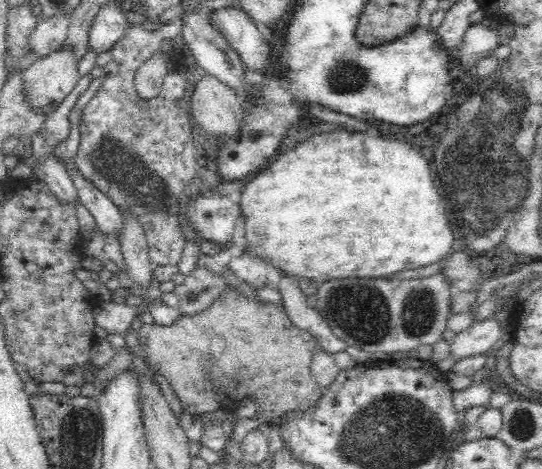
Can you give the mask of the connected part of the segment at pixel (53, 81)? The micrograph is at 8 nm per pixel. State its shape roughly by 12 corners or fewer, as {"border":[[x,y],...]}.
{"border":[[69,45],[23,71],[28,103],[53,112],[72,91],[80,57]]}

